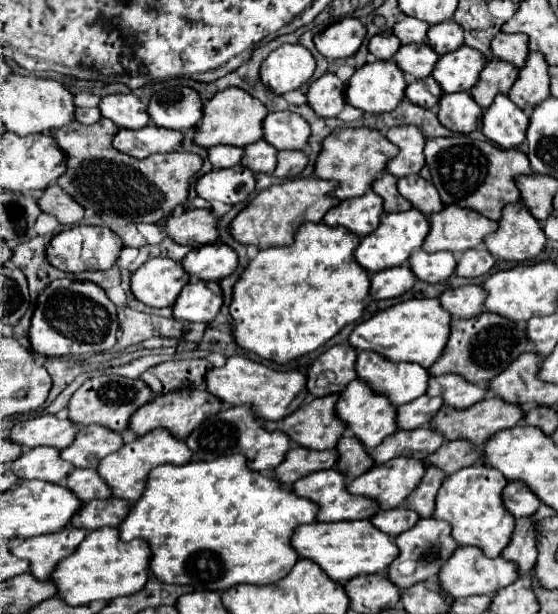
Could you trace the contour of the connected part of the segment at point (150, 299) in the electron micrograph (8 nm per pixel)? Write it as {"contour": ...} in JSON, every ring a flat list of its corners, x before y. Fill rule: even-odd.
{"contour":[[149,259,131,277,131,293,147,307,169,307,189,283,181,263,171,259]]}

